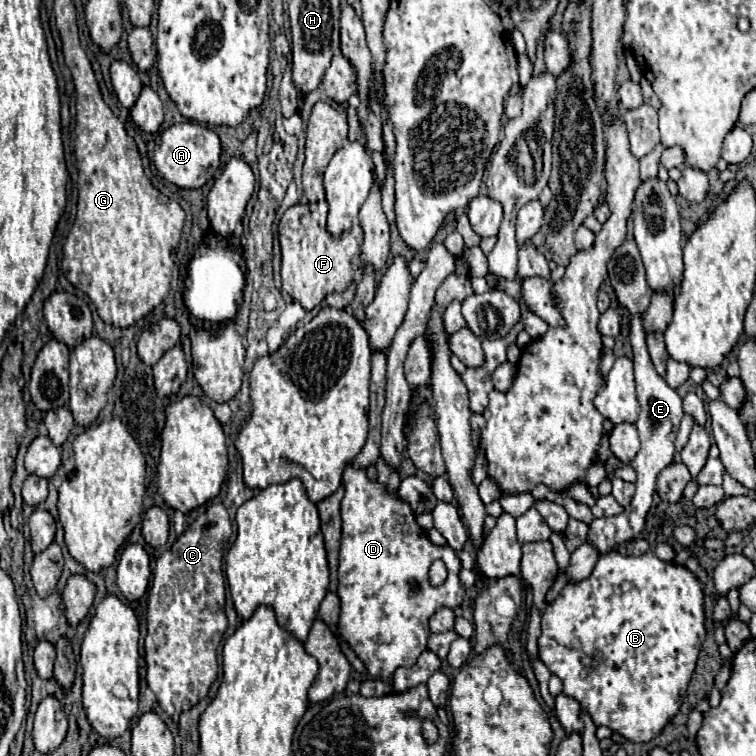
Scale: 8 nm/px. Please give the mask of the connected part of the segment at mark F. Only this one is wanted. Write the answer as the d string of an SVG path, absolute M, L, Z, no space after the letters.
M324 200L291 206L280 220L282 288L306 310L318 306L332 292L344 292L360 268L360 244L364 234L360 224L354 224L352 230L336 238L326 230L327 215L328 204Z

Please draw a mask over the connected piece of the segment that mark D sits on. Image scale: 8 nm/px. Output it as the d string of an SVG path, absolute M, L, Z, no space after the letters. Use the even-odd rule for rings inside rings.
M346 464L344 476L344 498L340 506L342 516L342 540L340 540L340 564L338 564L338 598L340 598L340 620L338 638L346 642L356 656L366 664L372 678L390 680L394 670L400 666L416 664L418 656L426 650L430 636L430 618L438 608L460 608L464 604L464 586L460 582L462 564L448 546L436 546L428 534L416 524L416 514L406 500L396 492L388 490L378 480L370 480L364 468L354 468ZM434 560L444 560L448 568L448 578L442 586L430 584L430 566ZM410 582L418 582L418 590L410 590Z

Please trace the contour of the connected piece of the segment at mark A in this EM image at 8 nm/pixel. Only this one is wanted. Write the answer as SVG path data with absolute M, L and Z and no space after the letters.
M196 122L172 124L160 134L160 142L154 150L154 164L168 182L190 190L202 188L220 166L220 138L214 130Z

